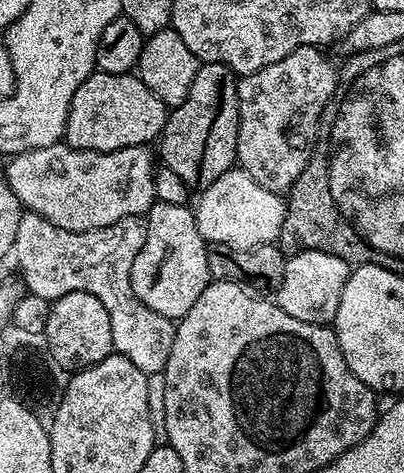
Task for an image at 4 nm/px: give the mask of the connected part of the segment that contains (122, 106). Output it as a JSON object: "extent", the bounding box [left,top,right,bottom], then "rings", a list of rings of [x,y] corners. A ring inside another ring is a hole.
{"extent":[64,70,168,152],"rings":[[[95,70],[70,102],[64,140],[72,148],[97,152],[146,146],[162,135],[167,115],[168,105],[156,98],[138,75],[117,76]]]}

